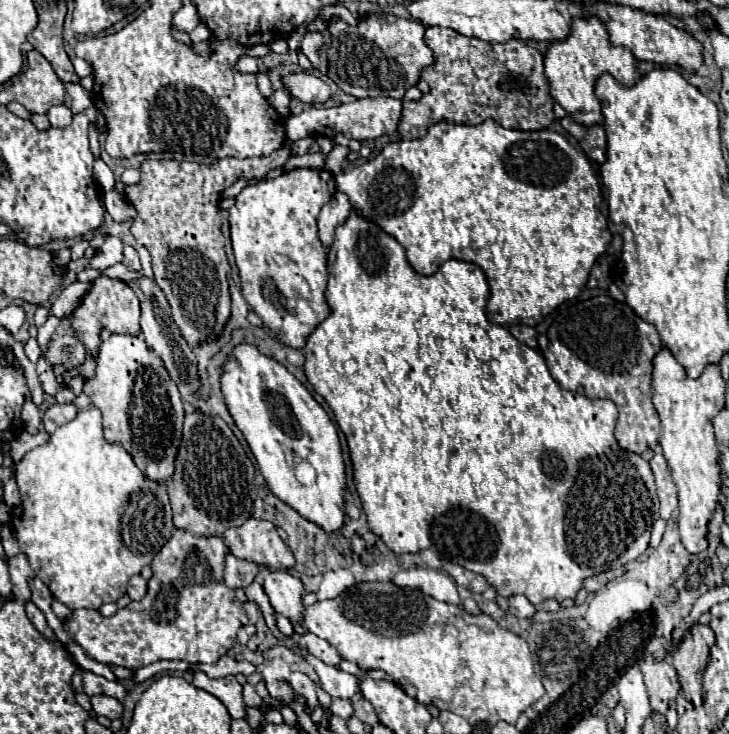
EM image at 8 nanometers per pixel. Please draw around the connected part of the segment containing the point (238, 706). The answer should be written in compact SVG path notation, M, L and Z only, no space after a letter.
M197 670L197 672L193 672L193 684L197 688L217 696L225 704L231 718L243 718L245 716L245 706L243 706L243 698L241 698L241 684L233 676L213 680L205 672Z

